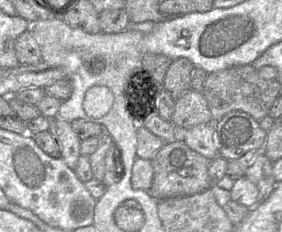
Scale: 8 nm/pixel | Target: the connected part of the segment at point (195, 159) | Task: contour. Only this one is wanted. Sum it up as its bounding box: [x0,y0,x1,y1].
[149,141,212,200]

